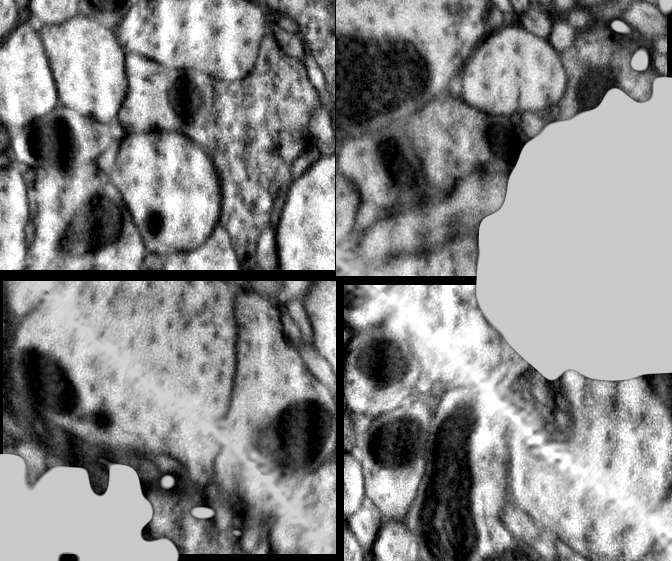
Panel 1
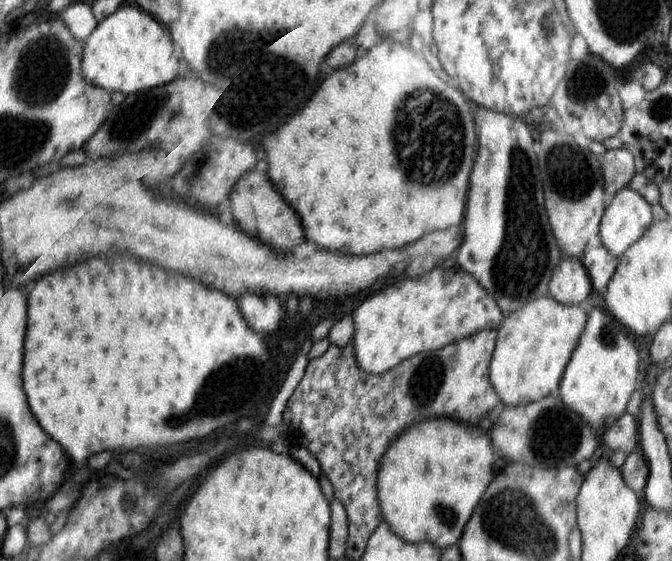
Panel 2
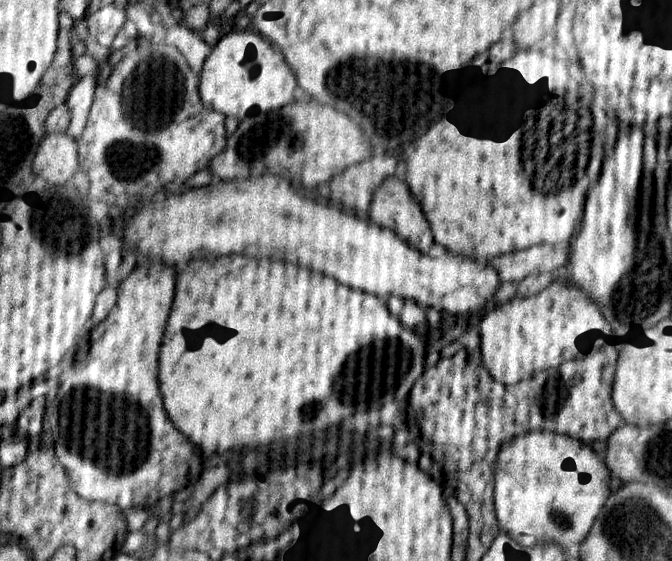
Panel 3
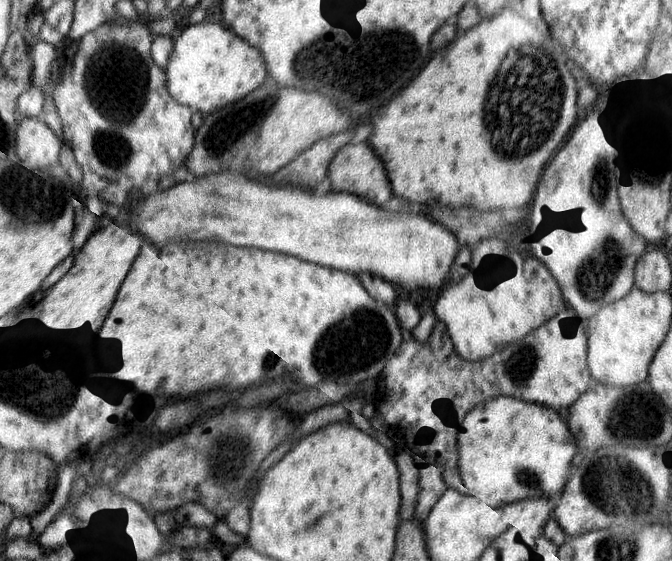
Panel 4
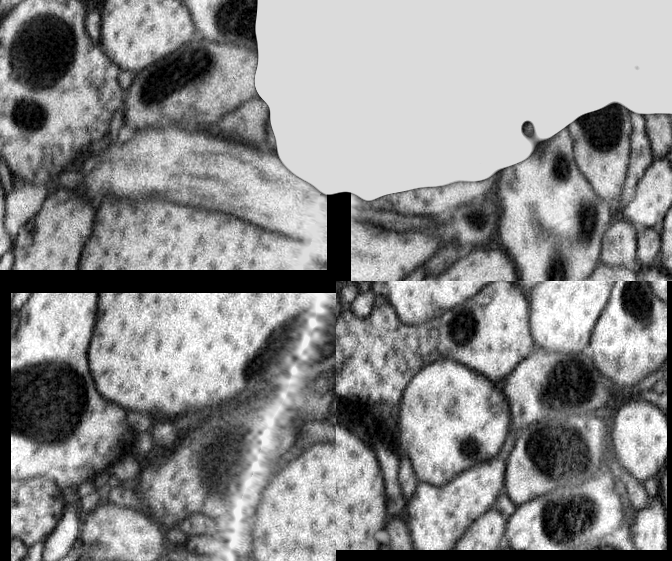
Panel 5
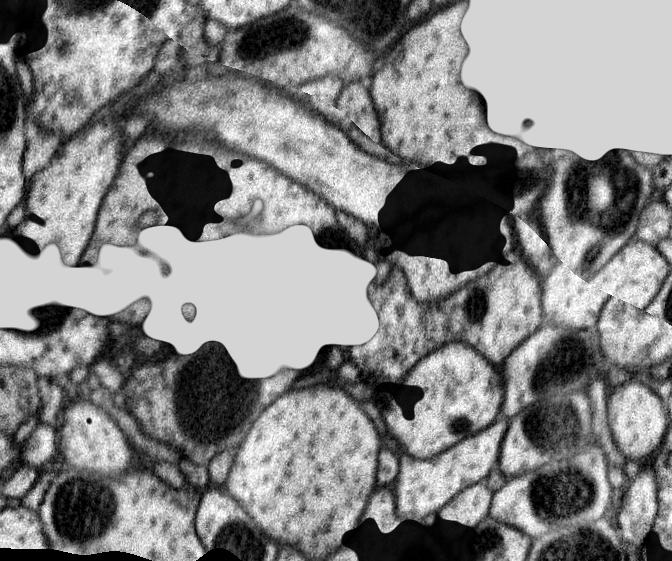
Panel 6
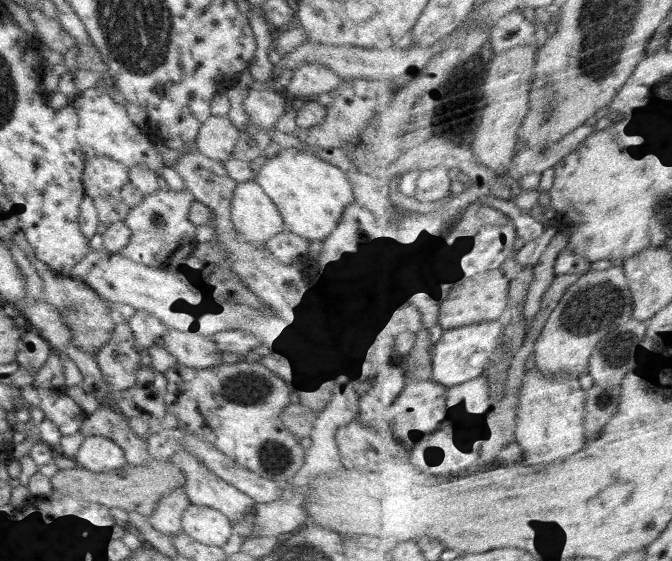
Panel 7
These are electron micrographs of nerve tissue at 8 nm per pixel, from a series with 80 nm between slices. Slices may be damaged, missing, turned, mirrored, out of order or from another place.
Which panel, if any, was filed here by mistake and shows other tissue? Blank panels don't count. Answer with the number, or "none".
7

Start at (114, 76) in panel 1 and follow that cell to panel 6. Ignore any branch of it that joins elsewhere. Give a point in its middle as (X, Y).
(571, 294)

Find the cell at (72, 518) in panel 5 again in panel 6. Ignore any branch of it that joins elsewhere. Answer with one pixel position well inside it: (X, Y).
(42, 445)

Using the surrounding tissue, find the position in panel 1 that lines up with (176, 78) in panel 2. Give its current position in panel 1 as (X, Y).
(455, 97)

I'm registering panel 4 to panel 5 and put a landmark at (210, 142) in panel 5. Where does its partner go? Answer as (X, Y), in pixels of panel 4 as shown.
(269, 191)

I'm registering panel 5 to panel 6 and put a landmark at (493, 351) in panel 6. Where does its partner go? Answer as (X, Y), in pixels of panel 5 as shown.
(489, 369)

